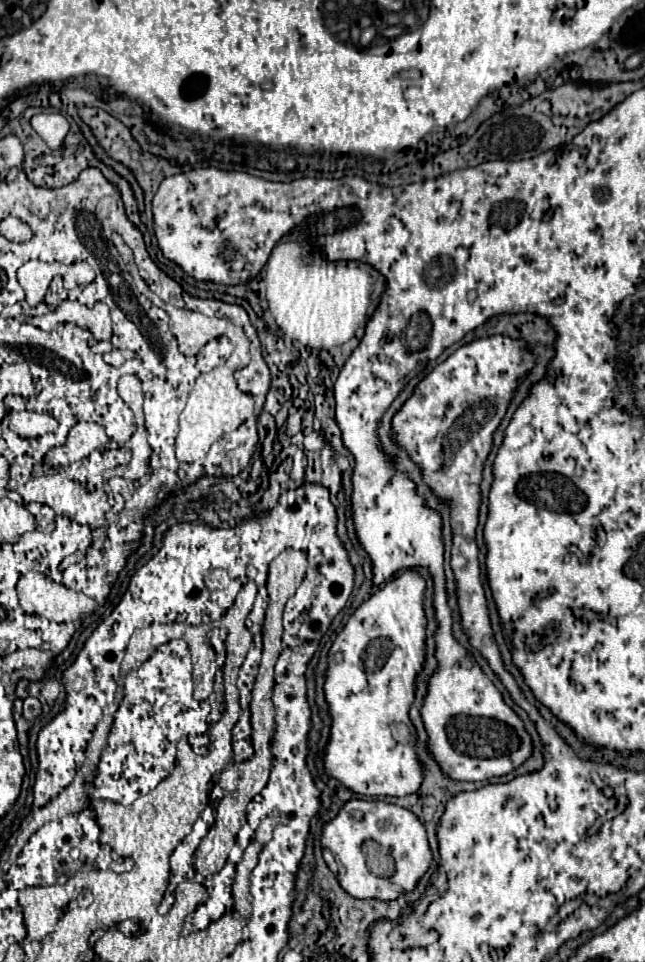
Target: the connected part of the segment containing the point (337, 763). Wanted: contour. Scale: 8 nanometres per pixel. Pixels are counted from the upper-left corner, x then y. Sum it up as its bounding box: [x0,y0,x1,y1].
[324,571,426,797]

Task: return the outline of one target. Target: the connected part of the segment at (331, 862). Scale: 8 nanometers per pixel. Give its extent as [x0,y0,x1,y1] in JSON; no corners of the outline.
[320,799,432,899]

